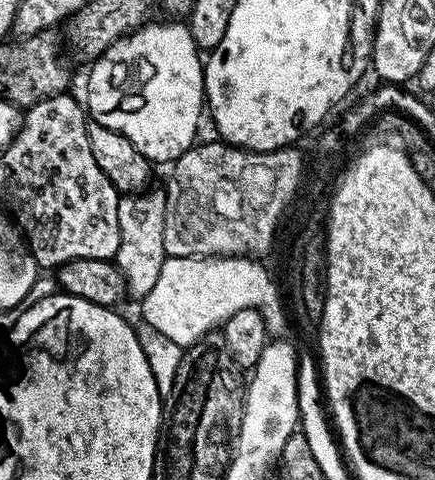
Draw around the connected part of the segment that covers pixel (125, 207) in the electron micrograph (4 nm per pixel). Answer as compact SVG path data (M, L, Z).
M144 189L138 193L127 193L119 200L117 221L121 229L121 245L114 262L123 270L128 292L142 297L150 293L168 259L165 249L166 190Z

